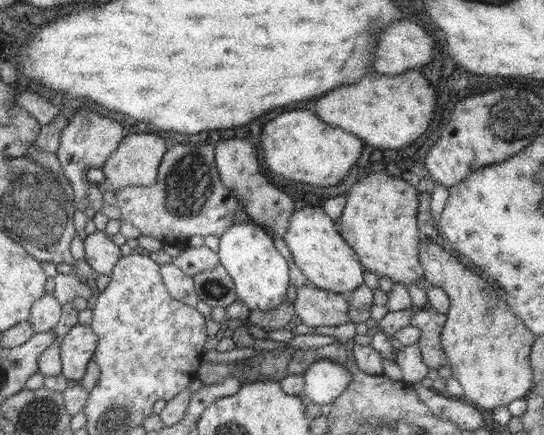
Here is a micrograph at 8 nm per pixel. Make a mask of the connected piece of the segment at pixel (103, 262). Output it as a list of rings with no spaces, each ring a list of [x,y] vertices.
[[[94,231],[83,240],[85,260],[99,274],[111,276],[121,253],[112,237],[104,231]]]

